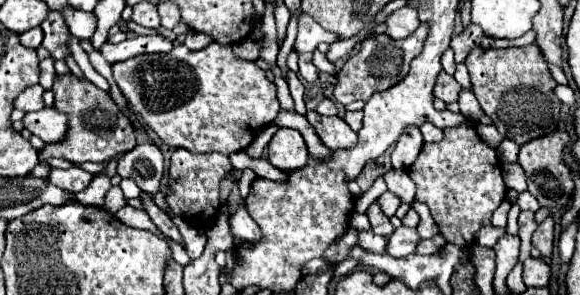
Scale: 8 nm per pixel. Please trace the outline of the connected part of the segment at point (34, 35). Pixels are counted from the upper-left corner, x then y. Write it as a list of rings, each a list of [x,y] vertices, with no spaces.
[[[35,27],[33,31],[25,31],[25,33],[19,35],[19,39],[21,39],[21,43],[23,43],[25,47],[39,49],[39,45],[41,45],[41,41],[43,41],[43,29],[41,29],[41,27]]]

